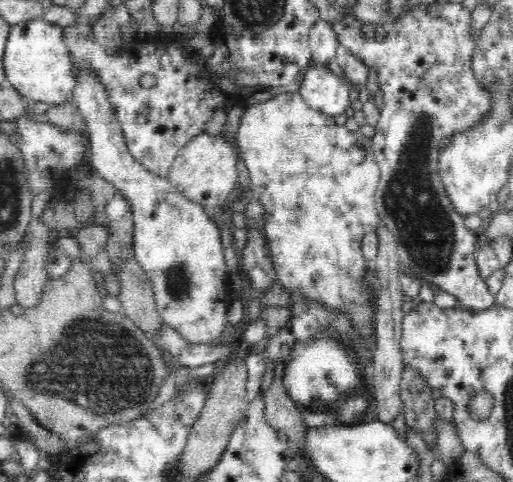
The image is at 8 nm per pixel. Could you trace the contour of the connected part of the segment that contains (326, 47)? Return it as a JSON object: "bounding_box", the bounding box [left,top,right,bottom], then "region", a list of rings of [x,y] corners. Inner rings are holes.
{"bounding_box":[309,20,340,65],"region":[[[320,20],[310,28],[309,46],[312,51],[313,64],[326,65],[330,59],[336,57],[340,47],[337,35],[327,21]]]}

